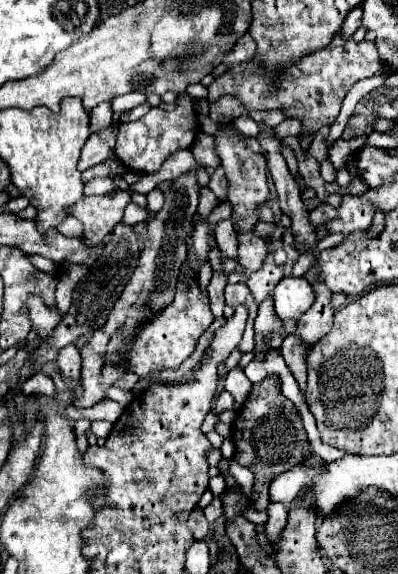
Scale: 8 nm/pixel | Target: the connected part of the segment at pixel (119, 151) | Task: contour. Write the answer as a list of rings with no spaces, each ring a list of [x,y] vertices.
[[[184,92],[176,98],[174,110],[152,108],[144,118],[136,122],[126,122],[126,124],[120,122],[114,154],[126,168],[134,172],[152,174],[162,166],[162,162],[170,154],[182,148],[190,148],[196,136],[198,136],[198,124],[196,124],[196,112],[194,112],[194,98]]]

